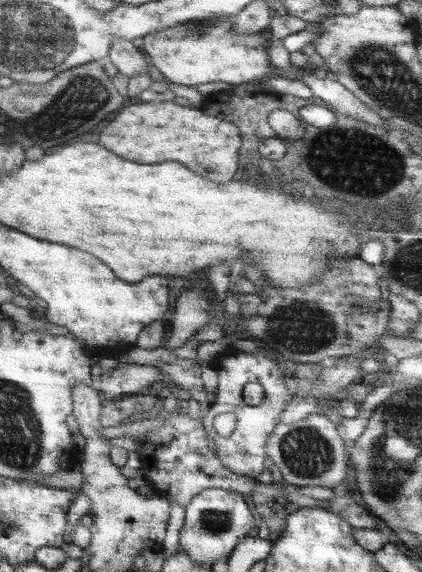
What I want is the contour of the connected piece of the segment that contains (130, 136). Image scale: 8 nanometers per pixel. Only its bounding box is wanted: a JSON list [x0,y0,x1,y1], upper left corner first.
[102,102,244,184]

